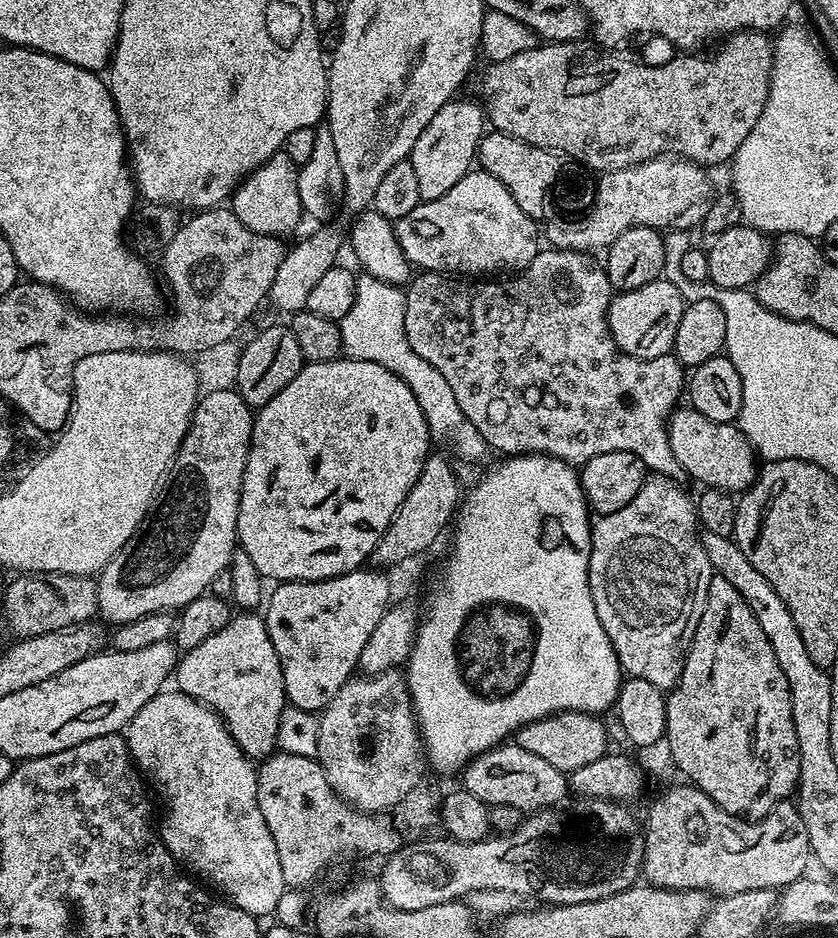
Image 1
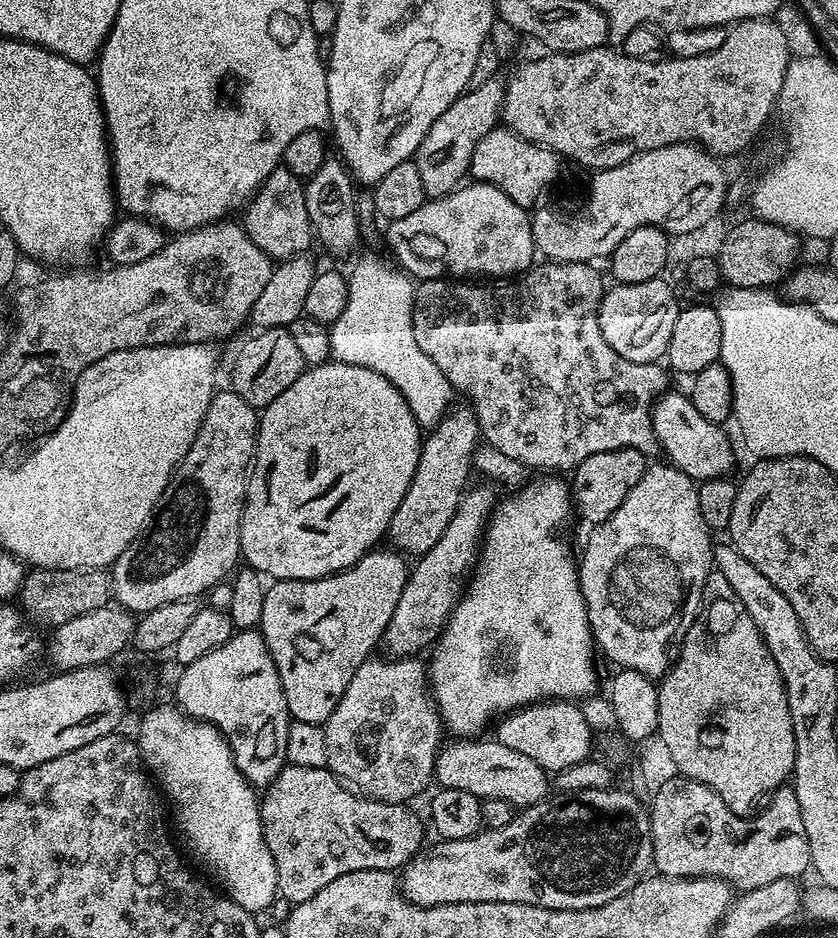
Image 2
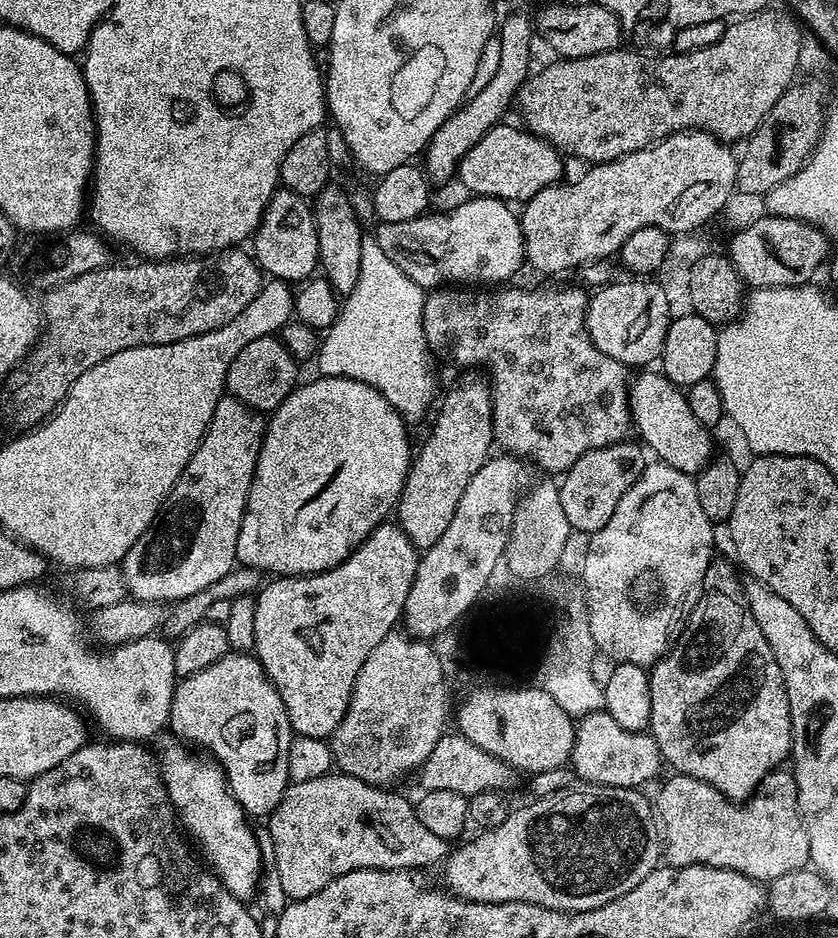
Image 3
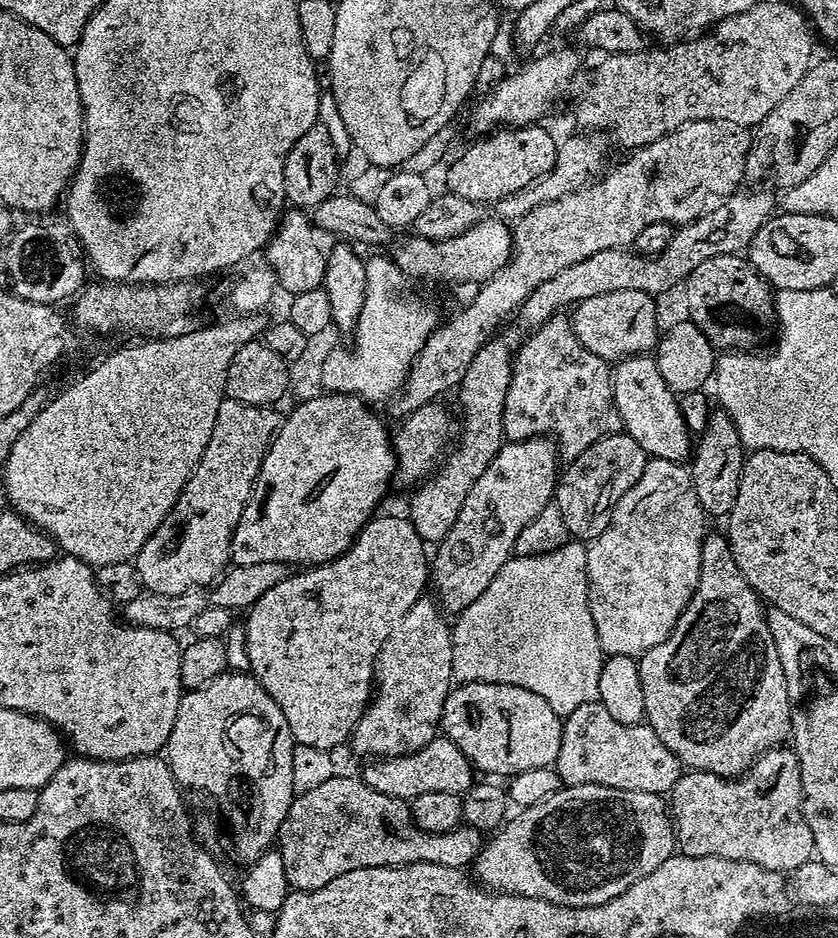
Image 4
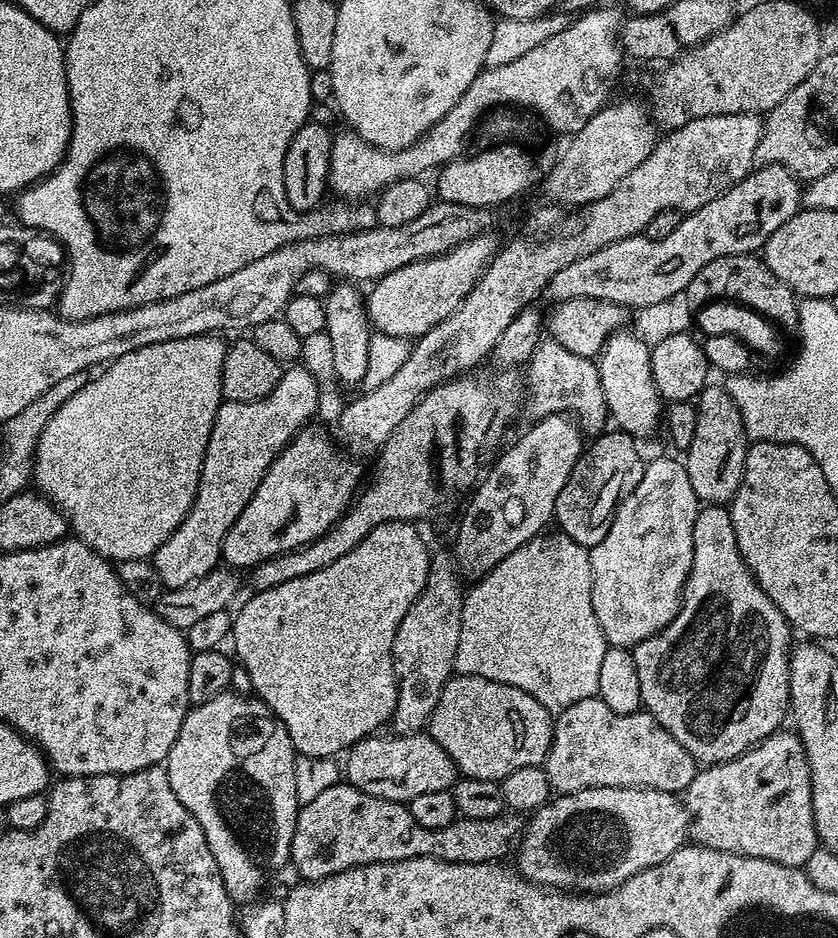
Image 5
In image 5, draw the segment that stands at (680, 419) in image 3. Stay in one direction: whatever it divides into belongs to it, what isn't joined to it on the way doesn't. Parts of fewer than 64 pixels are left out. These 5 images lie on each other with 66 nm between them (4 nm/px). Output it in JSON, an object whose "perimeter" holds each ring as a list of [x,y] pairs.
{"perimeter":[[[632,330],[616,333],[600,349],[598,367],[608,414],[619,431],[641,438],[661,427],[662,401],[660,391],[654,386],[652,350],[646,342],[640,341]]]}

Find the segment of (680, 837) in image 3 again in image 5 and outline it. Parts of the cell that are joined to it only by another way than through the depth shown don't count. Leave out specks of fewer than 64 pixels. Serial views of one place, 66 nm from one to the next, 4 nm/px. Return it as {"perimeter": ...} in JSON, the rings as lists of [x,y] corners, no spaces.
{"perimeter":[[[778,731],[738,758],[701,767],[694,782],[686,786],[682,799],[690,821],[688,836],[691,843],[701,844],[703,848],[766,858],[788,868],[798,868],[807,865],[810,854],[814,854],[818,846],[810,794],[810,770],[804,747],[795,731]]]}

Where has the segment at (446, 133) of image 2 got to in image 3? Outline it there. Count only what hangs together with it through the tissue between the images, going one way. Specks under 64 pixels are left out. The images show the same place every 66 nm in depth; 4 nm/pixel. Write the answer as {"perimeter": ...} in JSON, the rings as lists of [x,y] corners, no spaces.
{"perimeter":[[[512,12],[505,20],[503,17],[499,21],[498,40],[499,36],[500,57],[496,60],[496,73],[480,89],[477,87],[464,103],[446,118],[446,122],[442,122],[442,126],[438,126],[432,141],[422,153],[423,171],[433,185],[444,184],[451,176],[453,179],[457,175],[462,158],[470,150],[470,146],[474,146],[474,142],[478,142],[478,138],[482,138],[486,130],[490,130],[505,119],[504,111],[507,110],[508,103],[510,105],[513,103],[516,93],[530,75],[528,67],[532,64],[533,21],[527,20],[520,12]]]}

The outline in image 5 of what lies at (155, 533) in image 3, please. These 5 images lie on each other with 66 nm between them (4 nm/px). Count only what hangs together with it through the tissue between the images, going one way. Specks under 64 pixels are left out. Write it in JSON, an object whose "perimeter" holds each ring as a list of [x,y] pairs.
{"perimeter":[[[288,366],[281,371],[278,386],[270,390],[261,400],[250,402],[234,402],[224,400],[216,411],[214,426],[210,430],[210,442],[206,446],[206,454],[200,471],[200,481],[196,491],[196,501],[186,514],[183,522],[158,546],[158,550],[150,558],[150,563],[156,570],[165,589],[181,588],[193,584],[198,578],[216,571],[222,560],[224,550],[224,535],[234,526],[238,514],[250,502],[254,490],[262,482],[264,475],[270,470],[274,458],[288,443],[299,434],[300,429],[309,423],[312,415],[317,415],[319,409],[319,386],[316,380],[303,366]]]}

